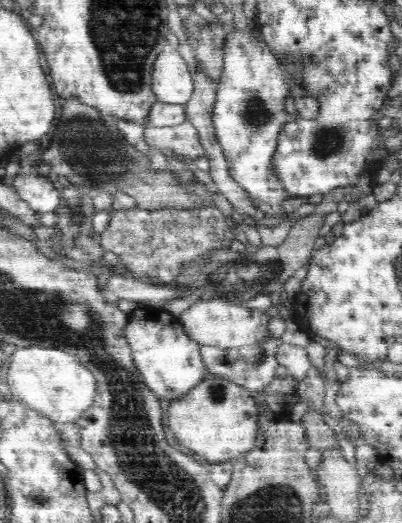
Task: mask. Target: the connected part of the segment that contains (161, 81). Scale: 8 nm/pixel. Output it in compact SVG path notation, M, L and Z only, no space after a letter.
M168 42L158 54L152 72L152 93L158 102L182 104L190 100L194 90L193 75L178 47L172 47Z

